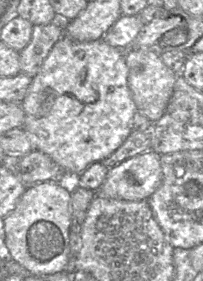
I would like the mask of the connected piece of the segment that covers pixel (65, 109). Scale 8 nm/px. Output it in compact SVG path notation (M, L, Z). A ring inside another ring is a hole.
M63 35L52 47L38 73L32 78L31 84L21 101L25 113L23 129L30 134L30 141L34 151L48 155L70 177L78 177L85 169L95 162L101 162L118 149L132 132L133 116L137 112L132 99L128 82L128 68L125 62L124 51L106 43L102 38L94 41L79 42Z

